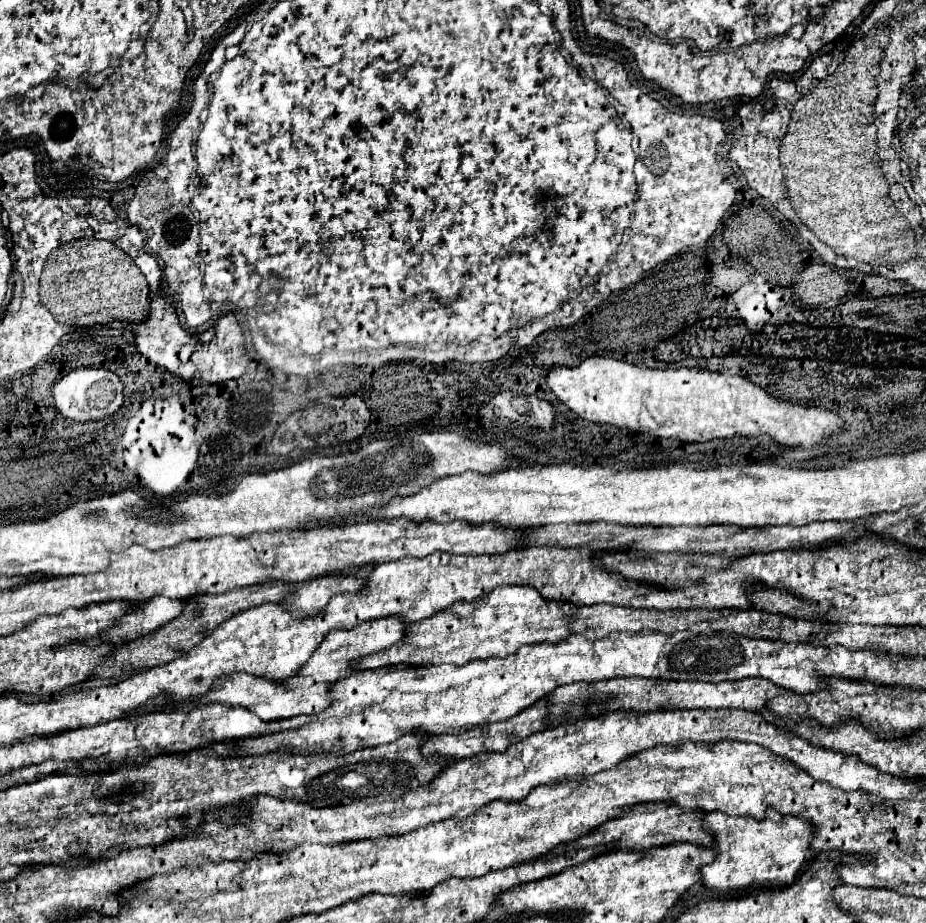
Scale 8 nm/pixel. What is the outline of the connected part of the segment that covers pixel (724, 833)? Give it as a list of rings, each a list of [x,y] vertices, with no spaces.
[[[772,809],[762,821],[756,821],[752,817],[728,817],[718,811],[706,813],[702,817],[702,827],[712,835],[710,849],[714,851],[714,861],[700,867],[700,879],[706,889],[728,891],[762,885],[790,885],[810,855],[808,843],[812,837],[812,825],[804,819],[784,817]]]

